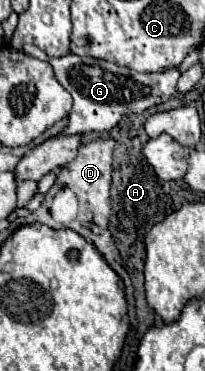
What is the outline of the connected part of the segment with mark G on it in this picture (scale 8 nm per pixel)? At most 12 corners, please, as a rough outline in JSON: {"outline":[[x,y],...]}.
{"outline":[[48,60],[74,106],[64,134],[104,132],[176,94],[176,68],[140,74]]}

